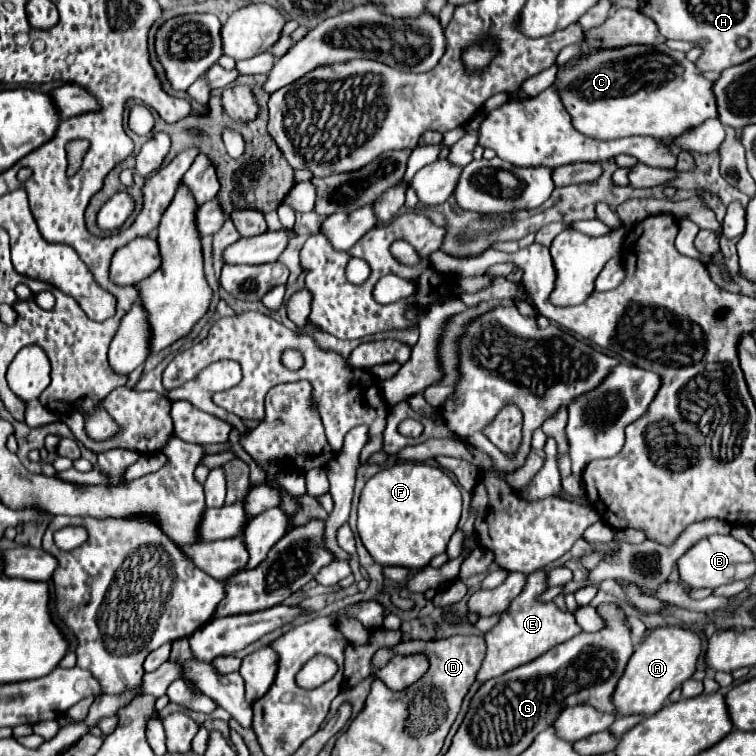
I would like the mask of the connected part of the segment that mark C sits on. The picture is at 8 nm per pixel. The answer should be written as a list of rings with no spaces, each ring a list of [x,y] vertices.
[[[666,44],[626,46],[618,50],[600,50],[588,54],[580,60],[574,60],[572,66],[560,66],[556,86],[564,106],[572,116],[576,130],[598,140],[616,140],[636,134],[656,138],[678,138],[680,134],[684,134],[684,130],[692,130],[692,126],[698,126],[708,118],[718,118],[716,96],[712,94],[714,80],[704,78],[696,64],[690,62],[684,52],[670,50]]]

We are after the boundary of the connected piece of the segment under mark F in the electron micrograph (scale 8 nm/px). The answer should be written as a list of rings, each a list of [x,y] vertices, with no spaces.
[[[398,462],[374,474],[360,496],[358,534],[374,562],[382,566],[422,568],[432,556],[446,552],[462,512],[458,486],[440,468],[426,462]]]

